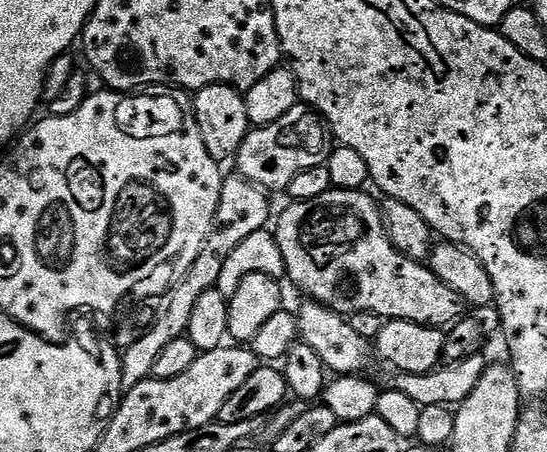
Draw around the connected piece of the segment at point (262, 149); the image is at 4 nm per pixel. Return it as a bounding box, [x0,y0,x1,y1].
[237,103,333,191]

